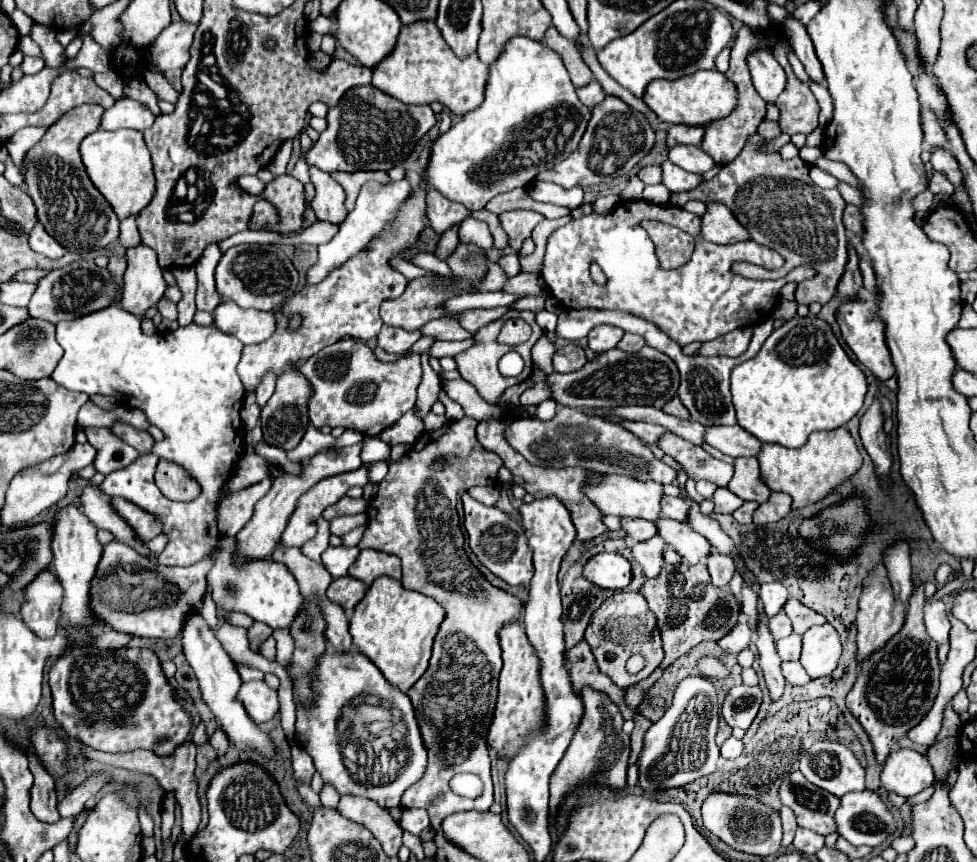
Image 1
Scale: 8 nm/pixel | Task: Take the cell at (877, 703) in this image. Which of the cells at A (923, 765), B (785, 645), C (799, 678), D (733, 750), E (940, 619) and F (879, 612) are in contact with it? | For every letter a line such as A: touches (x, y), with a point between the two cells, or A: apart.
A: touches (889, 752)
B: apart
C: apart
D: apart
E: touches (925, 627)
F: touches (887, 642)

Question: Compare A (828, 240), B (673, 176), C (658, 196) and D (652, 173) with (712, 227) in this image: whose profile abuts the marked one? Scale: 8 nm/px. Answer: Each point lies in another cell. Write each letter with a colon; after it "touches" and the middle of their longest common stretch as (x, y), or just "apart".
A: touches (732, 214)
B: apart
C: apart
D: apart

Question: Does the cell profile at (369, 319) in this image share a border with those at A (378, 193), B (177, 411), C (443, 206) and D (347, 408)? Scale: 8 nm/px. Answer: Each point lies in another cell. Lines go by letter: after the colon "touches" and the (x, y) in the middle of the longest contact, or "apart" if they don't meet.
A: touches (365, 244)
B: touches (238, 373)
C: touches (426, 209)
D: touches (330, 345)

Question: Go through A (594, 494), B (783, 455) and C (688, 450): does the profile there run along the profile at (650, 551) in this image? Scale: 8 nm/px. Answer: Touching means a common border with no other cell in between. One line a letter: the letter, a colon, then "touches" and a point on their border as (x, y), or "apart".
A: apart
B: apart
C: apart

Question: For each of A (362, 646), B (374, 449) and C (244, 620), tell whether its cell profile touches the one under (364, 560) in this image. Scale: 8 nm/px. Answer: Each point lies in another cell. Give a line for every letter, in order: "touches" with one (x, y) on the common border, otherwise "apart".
A: touches (386, 576)
B: apart
C: apart

